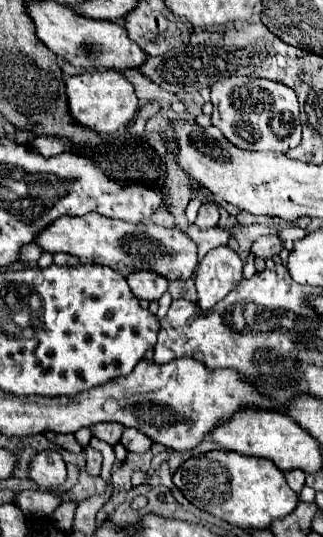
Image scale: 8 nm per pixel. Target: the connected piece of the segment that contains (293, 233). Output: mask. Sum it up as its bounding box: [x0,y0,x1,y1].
[277,227,305,251]

